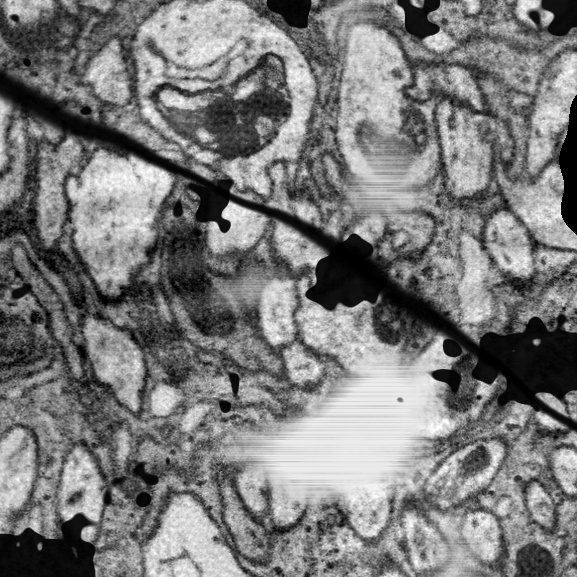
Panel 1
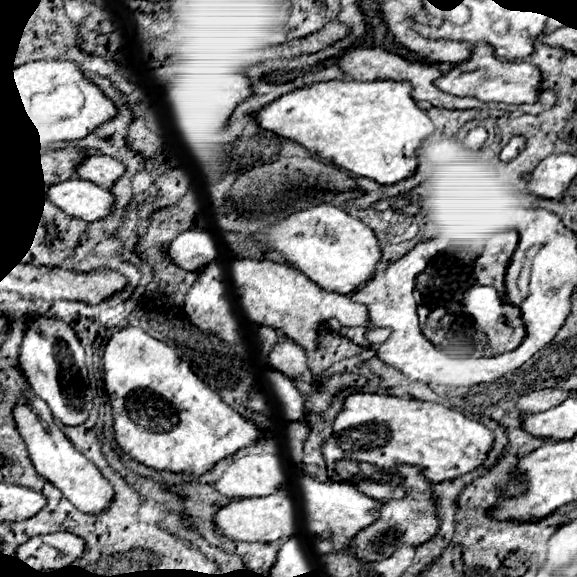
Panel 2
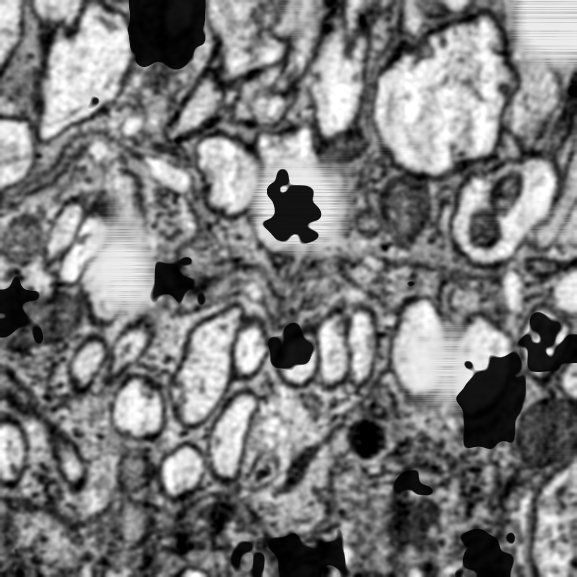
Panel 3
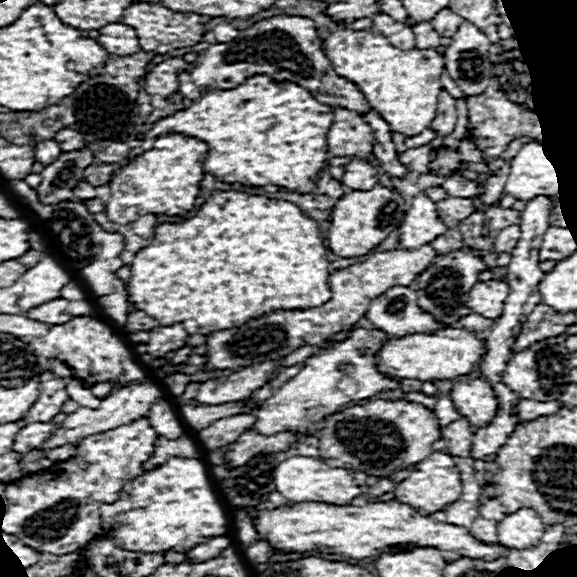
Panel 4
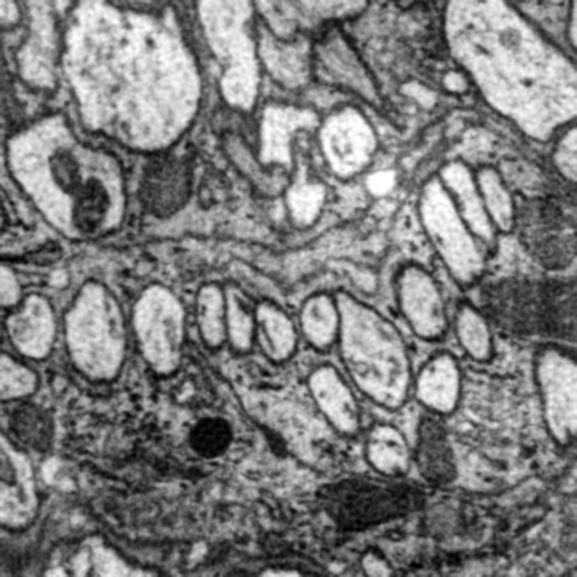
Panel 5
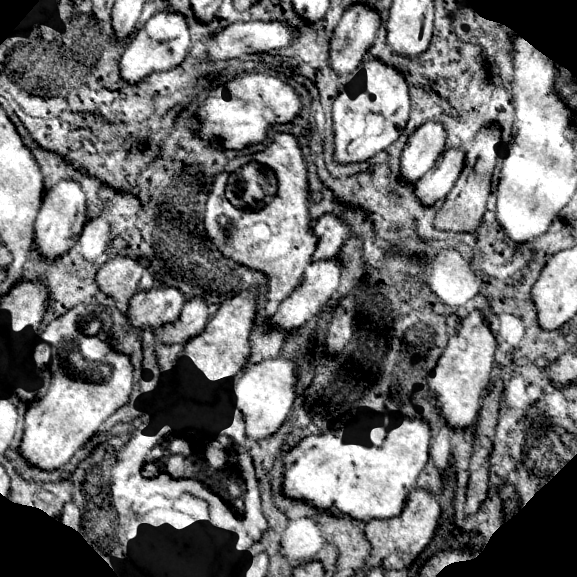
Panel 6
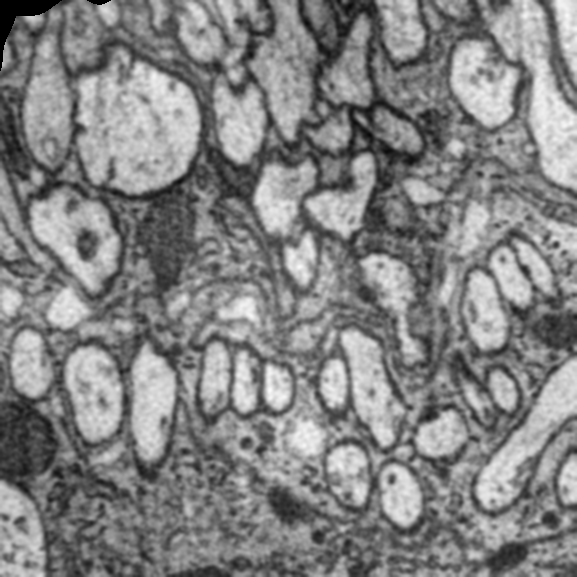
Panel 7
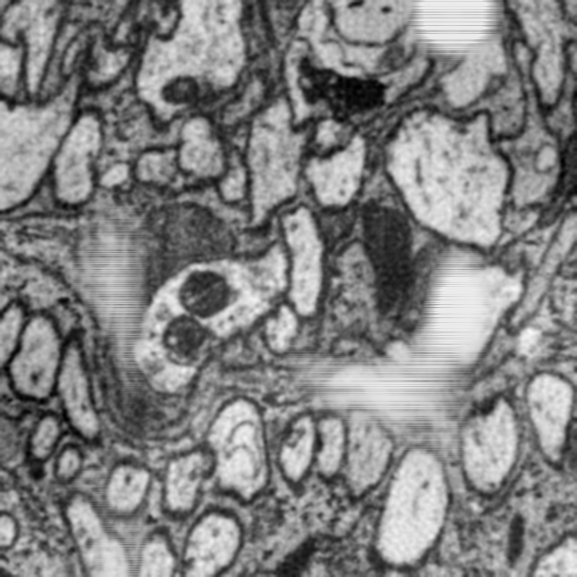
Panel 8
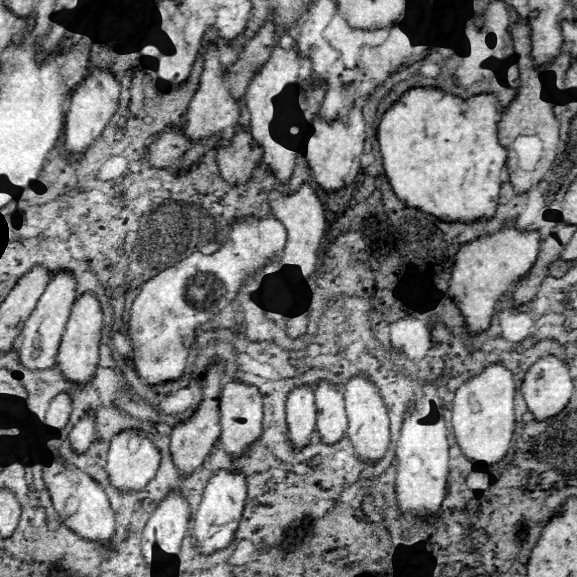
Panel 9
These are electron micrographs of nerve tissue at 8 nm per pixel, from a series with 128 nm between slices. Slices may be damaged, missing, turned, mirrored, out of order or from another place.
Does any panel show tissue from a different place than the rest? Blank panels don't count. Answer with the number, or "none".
4

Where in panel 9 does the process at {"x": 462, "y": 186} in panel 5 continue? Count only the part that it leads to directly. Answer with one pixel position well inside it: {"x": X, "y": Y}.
{"x": 38, "y": 346}

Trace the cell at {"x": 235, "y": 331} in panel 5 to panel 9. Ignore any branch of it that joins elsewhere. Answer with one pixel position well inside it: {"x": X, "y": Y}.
{"x": 331, "y": 423}

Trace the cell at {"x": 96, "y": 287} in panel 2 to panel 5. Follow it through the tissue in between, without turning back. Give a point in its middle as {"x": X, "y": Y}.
{"x": 319, "y": 317}

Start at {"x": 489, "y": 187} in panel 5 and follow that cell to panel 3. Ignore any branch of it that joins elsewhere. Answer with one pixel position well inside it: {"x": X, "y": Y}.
{"x": 65, "y": 225}

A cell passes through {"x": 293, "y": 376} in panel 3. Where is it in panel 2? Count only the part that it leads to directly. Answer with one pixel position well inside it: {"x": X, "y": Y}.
{"x": 85, "y": 199}

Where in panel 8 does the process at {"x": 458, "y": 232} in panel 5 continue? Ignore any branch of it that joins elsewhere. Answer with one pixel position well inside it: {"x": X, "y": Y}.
{"x": 72, "y": 387}

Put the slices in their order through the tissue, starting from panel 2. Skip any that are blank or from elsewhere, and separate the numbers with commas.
2, 1, 6, 8, 9, 7, 3, 5

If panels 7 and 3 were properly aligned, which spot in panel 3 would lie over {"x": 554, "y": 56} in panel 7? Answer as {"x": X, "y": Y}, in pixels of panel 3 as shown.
{"x": 22, "y": 56}

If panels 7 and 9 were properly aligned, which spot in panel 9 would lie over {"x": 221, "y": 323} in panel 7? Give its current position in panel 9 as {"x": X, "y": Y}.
{"x": 355, "y": 323}

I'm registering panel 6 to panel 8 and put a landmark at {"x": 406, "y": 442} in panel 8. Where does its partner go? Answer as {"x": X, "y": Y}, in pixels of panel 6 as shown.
{"x": 479, "y": 250}

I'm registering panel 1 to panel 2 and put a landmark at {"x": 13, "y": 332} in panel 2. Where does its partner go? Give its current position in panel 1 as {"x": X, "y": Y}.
{"x": 426, "y": 545}

